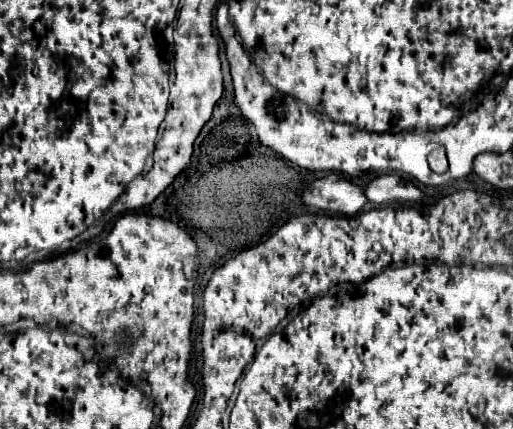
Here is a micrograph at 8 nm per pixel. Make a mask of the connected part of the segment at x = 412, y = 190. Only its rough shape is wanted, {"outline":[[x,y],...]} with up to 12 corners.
{"outline":[[382,174],[364,186],[368,202],[416,202],[422,192],[398,174]]}

